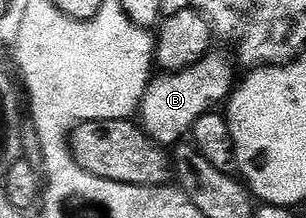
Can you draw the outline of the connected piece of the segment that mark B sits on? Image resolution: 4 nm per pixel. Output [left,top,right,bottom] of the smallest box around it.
[139,50,237,146]

